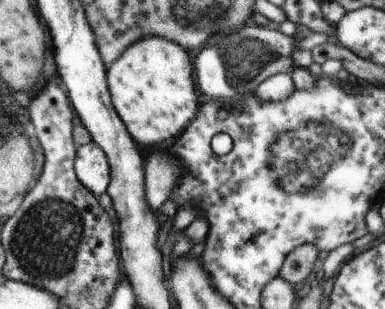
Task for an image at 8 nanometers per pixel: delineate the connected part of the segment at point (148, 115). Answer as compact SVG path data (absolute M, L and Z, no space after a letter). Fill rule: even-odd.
M150 35L130 46L121 58L108 67L109 87L114 107L142 147L158 147L186 129L198 113L198 89L190 55L178 43Z

